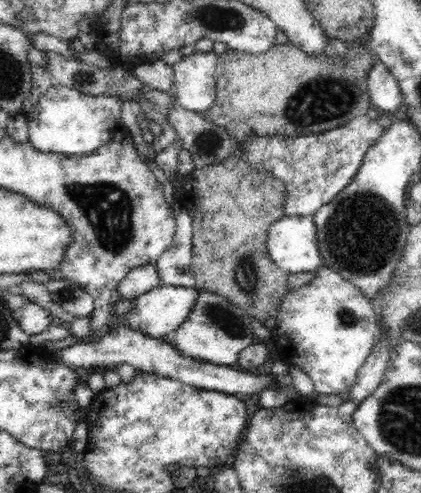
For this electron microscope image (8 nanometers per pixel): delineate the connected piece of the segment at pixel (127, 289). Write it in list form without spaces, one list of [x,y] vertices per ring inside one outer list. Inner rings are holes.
[[[142,265],[132,268],[117,287],[120,299],[134,299],[147,294],[161,283],[156,265]]]

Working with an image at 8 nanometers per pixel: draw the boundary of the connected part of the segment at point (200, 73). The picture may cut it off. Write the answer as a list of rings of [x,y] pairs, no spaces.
[[[196,51],[183,58],[174,69],[174,92],[180,106],[190,112],[204,112],[216,102],[215,69],[218,55]]]

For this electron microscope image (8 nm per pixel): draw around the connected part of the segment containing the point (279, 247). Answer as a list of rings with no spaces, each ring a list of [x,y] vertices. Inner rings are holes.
[[[284,216],[268,228],[268,254],[288,273],[318,271],[322,256],[313,216]]]

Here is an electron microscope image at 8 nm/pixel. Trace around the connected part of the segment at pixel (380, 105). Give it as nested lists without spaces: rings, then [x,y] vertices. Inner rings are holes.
[[[381,63],[368,72],[368,94],[374,108],[383,112],[396,112],[403,108],[403,96],[394,75]]]

